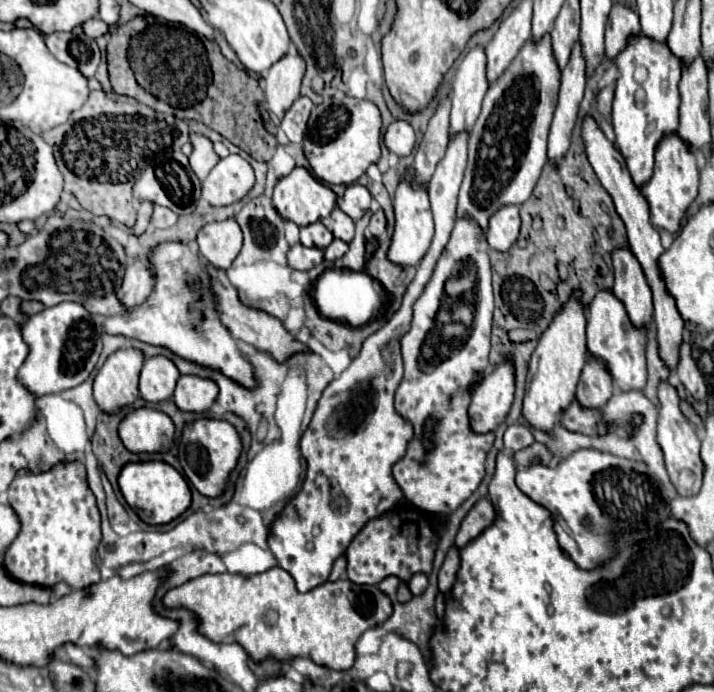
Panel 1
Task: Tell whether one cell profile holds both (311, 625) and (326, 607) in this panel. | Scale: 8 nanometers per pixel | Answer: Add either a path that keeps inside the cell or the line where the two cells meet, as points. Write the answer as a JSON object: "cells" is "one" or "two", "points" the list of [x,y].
{"cells":"one","points":[[323,619]]}

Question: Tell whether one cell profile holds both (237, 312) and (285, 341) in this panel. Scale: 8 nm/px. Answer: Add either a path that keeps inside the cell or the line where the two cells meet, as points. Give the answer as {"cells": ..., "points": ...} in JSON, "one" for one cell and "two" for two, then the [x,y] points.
{"cells":"one","points":[[260,324]]}

